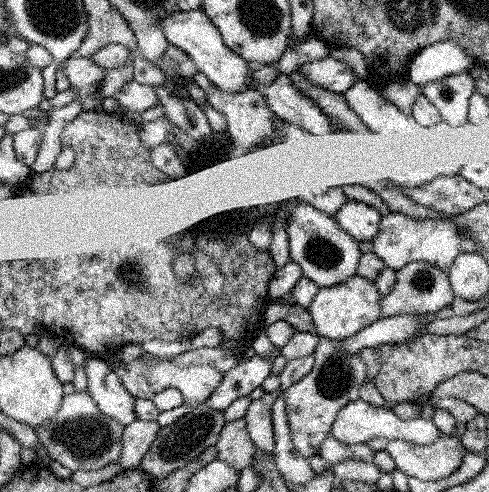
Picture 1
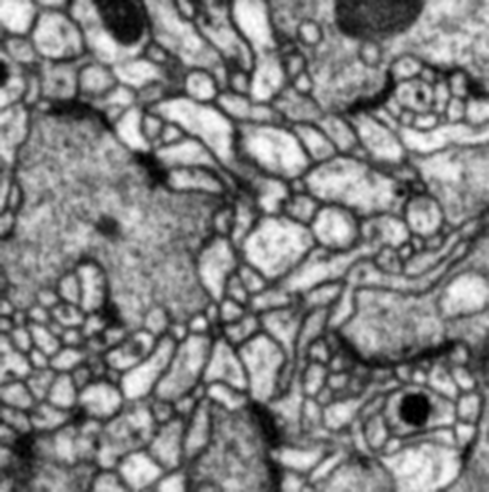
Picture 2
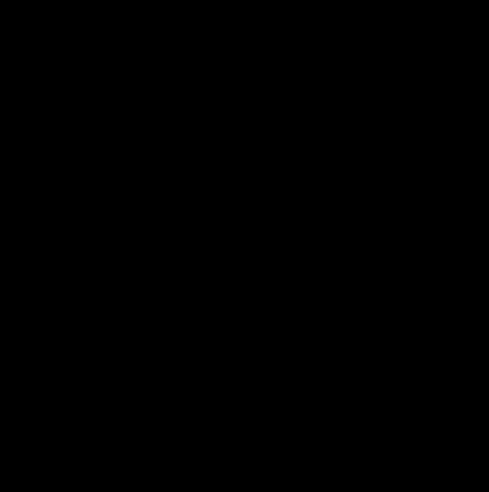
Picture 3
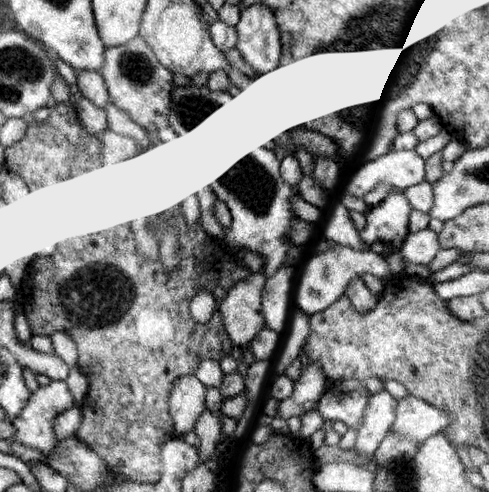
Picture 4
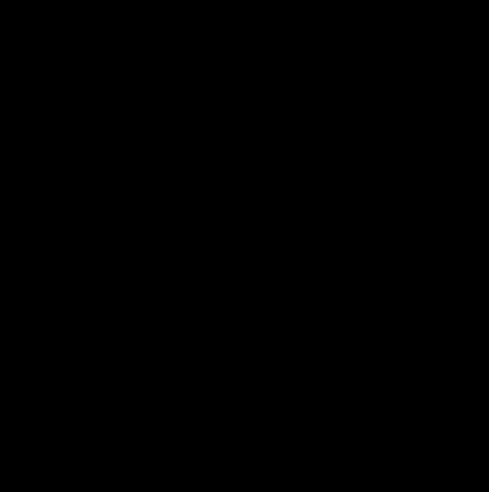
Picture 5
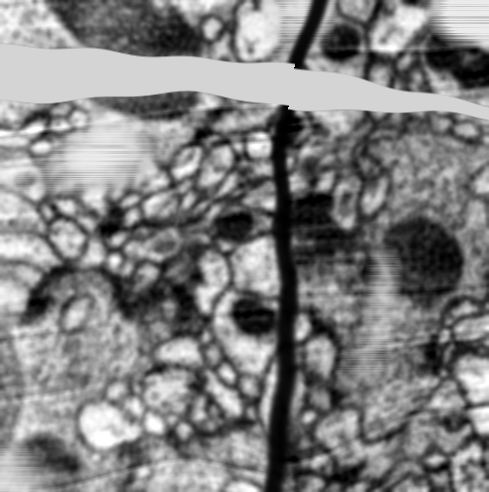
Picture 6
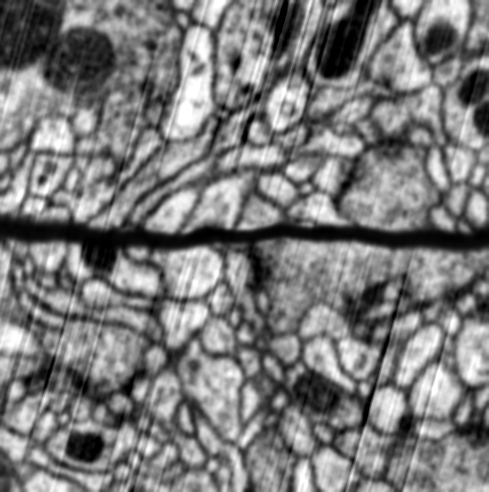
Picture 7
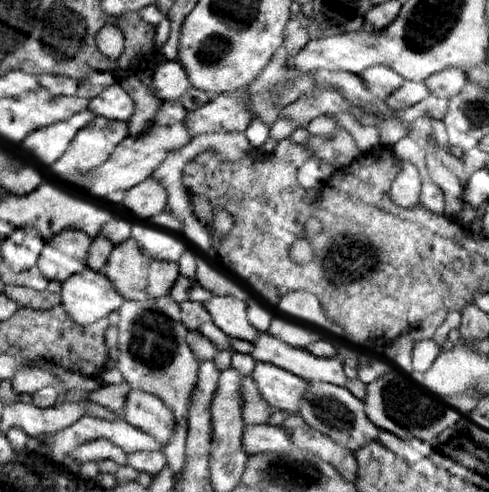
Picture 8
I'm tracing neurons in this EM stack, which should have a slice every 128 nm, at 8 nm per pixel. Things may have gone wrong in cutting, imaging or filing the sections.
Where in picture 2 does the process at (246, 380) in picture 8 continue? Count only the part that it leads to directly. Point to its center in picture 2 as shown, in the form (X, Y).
(168, 447)

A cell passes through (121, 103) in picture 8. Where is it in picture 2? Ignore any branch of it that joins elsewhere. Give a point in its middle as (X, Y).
(251, 13)

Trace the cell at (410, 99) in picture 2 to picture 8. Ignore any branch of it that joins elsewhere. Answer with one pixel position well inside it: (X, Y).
(4, 124)

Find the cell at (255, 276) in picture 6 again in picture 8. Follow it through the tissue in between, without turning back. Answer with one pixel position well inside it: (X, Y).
(134, 277)

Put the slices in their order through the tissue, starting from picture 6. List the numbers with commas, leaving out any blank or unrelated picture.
6, 4, 2, 7, 1, 8

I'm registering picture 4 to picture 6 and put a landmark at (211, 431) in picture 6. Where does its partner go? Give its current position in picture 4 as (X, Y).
(294, 436)

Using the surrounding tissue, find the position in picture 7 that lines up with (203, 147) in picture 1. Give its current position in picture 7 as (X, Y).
(294, 186)

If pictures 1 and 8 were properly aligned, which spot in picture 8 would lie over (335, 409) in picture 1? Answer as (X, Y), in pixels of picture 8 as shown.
(162, 387)

